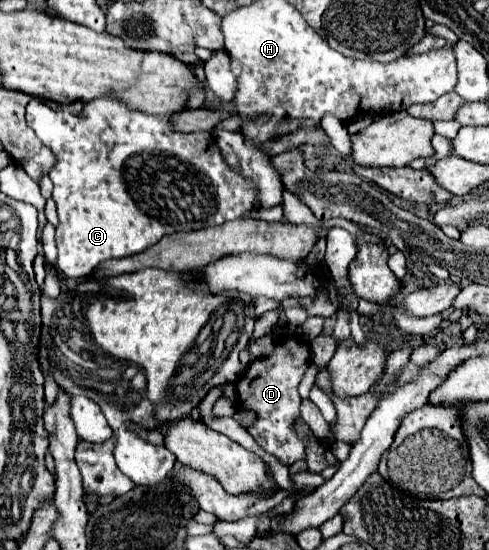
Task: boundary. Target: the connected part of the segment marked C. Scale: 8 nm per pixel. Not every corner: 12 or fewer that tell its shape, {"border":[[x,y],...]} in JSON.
{"border":[[112,95],[34,97],[56,267],[90,277],[240,219],[254,183],[210,133]]}

